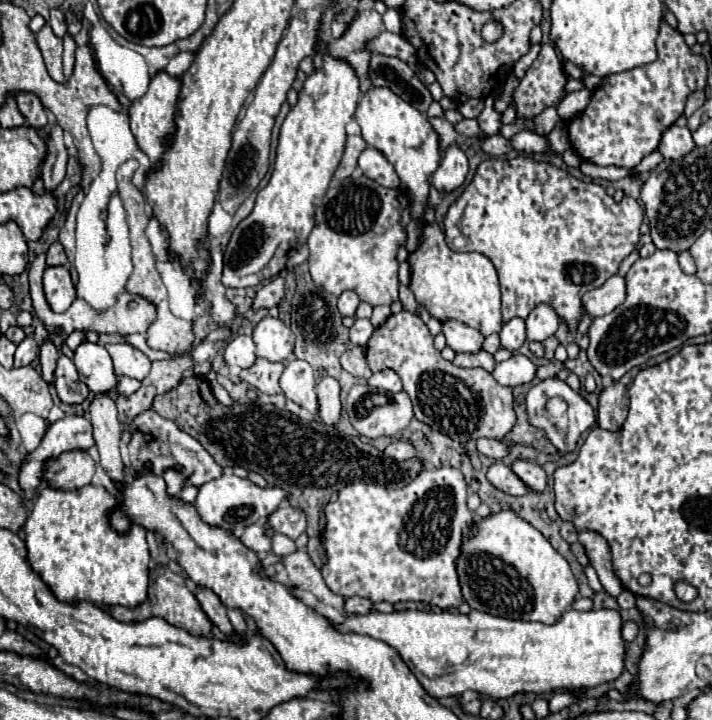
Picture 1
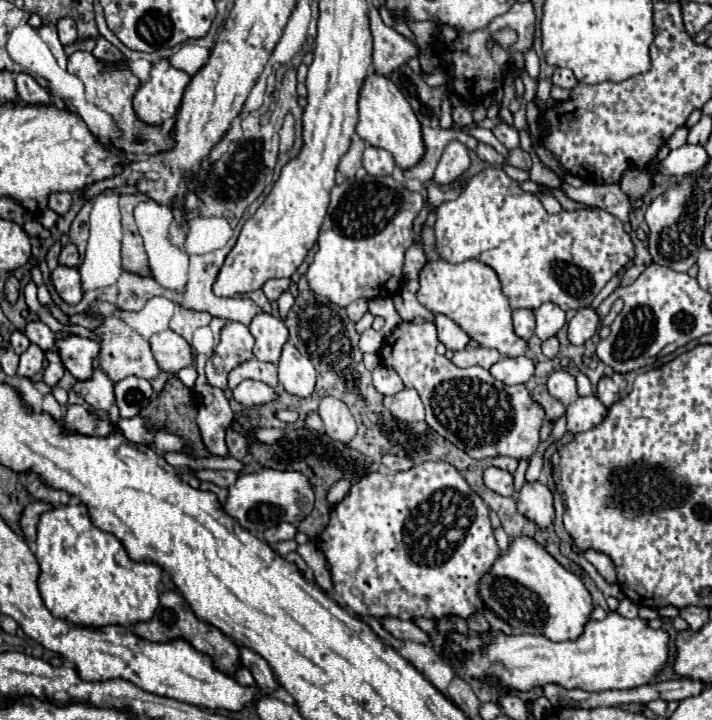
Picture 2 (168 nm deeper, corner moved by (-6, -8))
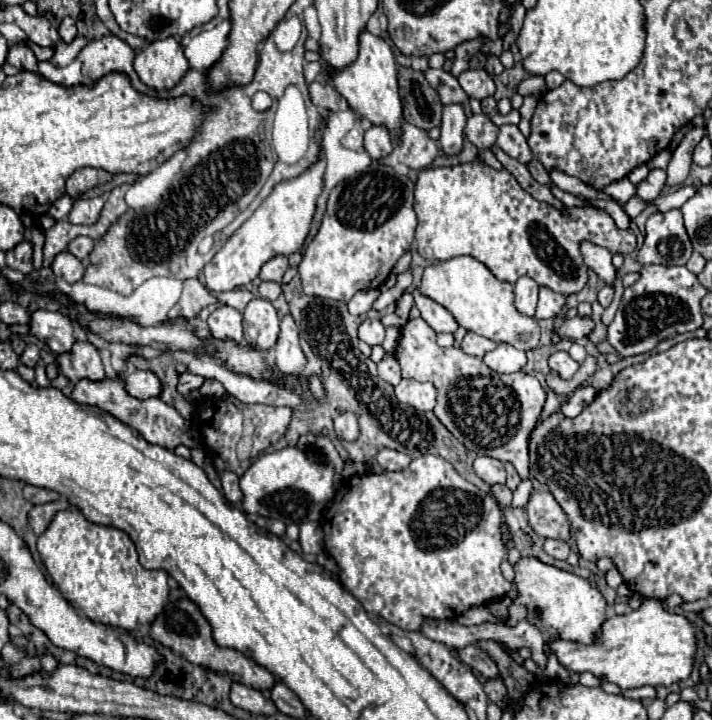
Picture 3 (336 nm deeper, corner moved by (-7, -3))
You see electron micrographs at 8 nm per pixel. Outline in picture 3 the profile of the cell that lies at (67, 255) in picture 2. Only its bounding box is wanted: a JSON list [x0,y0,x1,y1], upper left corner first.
[68,237,94,259]

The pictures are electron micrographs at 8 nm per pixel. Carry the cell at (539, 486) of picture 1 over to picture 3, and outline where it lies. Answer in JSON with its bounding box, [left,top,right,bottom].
[526,491,570,541]

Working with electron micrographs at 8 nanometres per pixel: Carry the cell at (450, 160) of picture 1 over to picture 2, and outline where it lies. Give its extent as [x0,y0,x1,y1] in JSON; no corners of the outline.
[433,142,471,186]

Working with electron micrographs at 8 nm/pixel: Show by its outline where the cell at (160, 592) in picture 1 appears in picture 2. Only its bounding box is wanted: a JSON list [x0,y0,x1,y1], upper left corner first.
[133,590,239,674]

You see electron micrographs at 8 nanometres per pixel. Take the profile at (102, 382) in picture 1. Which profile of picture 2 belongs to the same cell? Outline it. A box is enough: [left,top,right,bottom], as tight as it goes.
[57,336,97,380]

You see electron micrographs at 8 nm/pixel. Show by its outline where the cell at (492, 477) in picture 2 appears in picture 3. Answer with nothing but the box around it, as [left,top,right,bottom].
[474,457,506,485]

